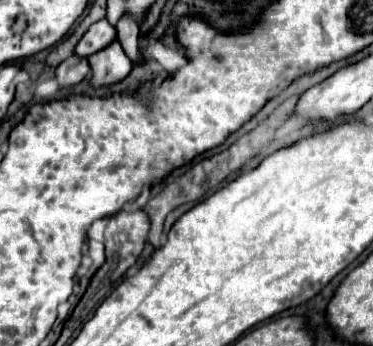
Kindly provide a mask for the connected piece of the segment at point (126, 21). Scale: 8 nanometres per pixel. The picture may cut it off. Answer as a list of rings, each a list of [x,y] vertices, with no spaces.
[[[121,18],[121,22],[117,24],[117,40],[121,42],[125,54],[131,58],[133,66],[143,62],[143,54],[139,50],[139,26],[131,20],[131,18]]]

